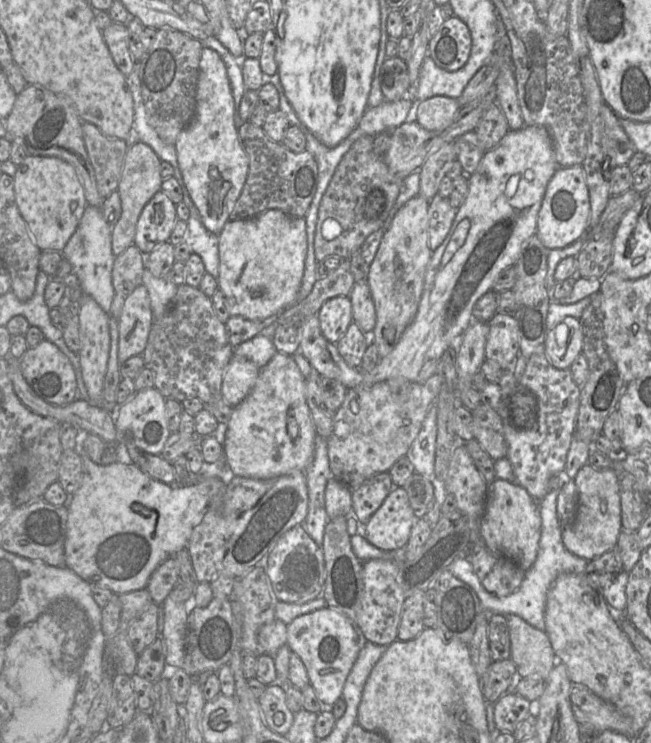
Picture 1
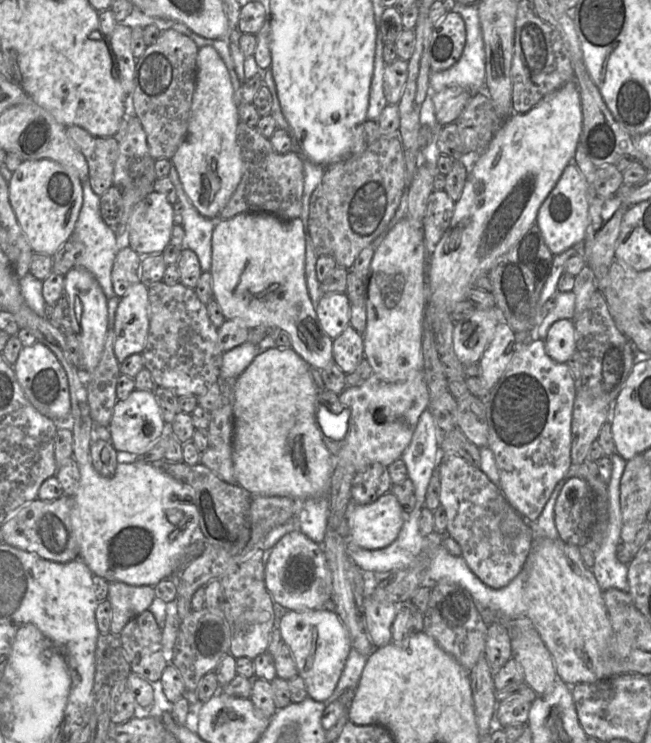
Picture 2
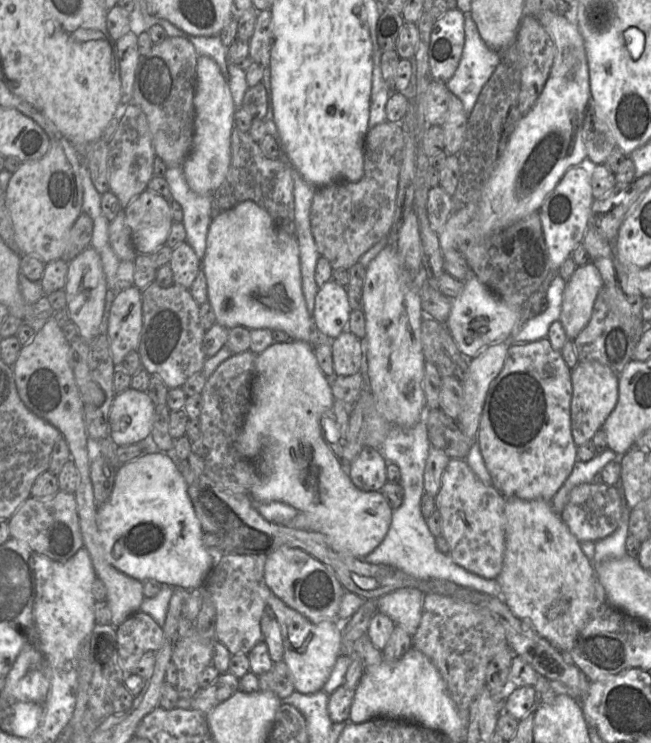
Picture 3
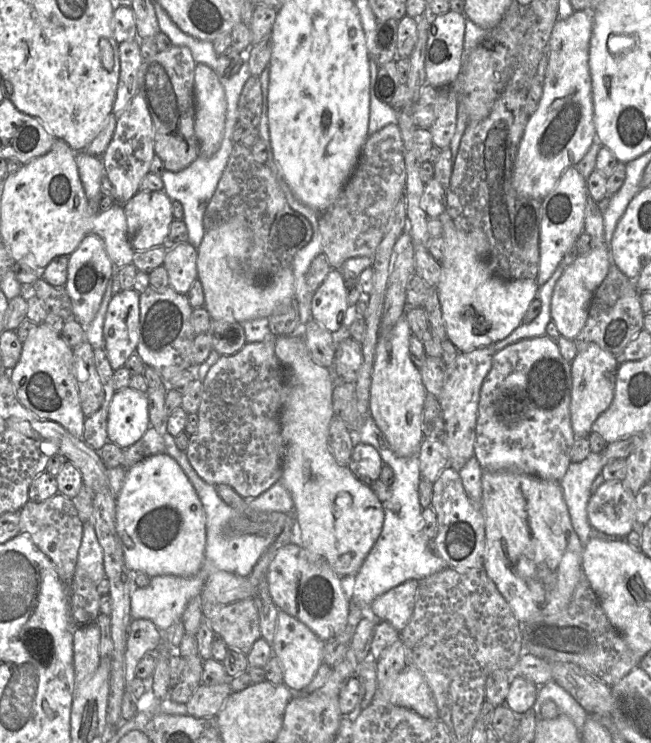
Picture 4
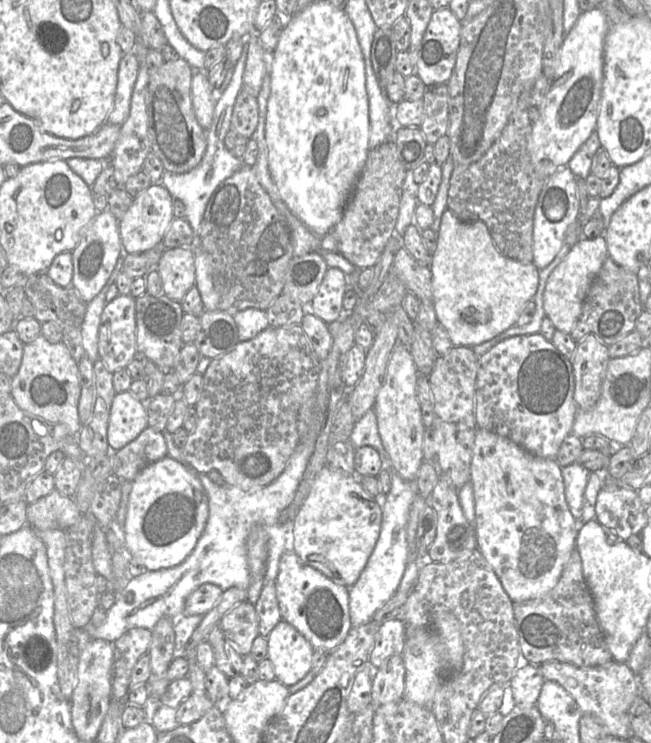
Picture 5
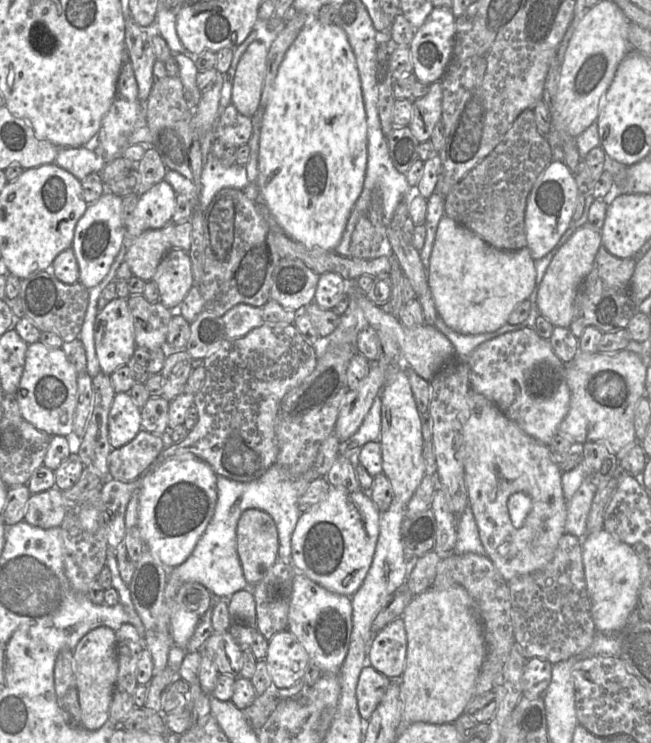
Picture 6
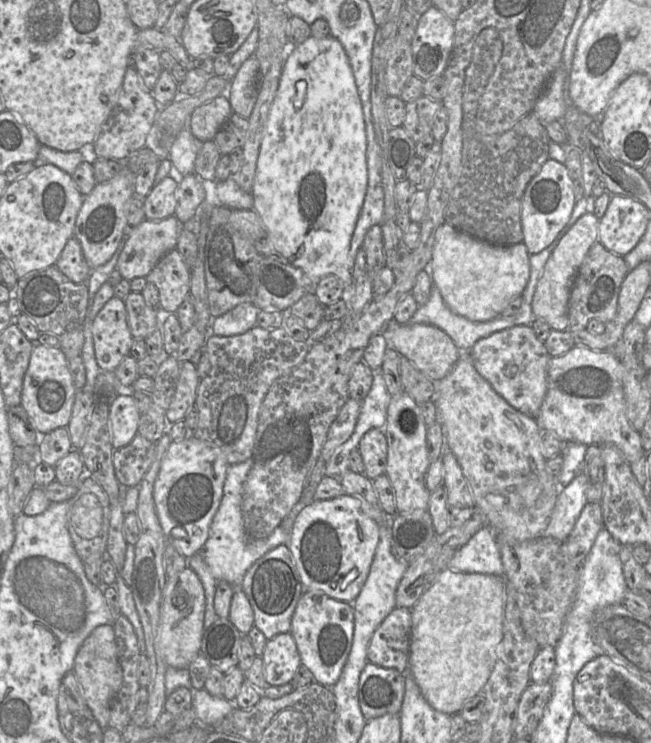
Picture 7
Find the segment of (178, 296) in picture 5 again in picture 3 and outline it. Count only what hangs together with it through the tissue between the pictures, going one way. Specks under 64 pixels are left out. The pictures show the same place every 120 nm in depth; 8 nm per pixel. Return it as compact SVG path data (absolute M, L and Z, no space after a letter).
M183 242L173 248L169 266L173 273L174 284L189 289L201 269L201 261L192 247Z

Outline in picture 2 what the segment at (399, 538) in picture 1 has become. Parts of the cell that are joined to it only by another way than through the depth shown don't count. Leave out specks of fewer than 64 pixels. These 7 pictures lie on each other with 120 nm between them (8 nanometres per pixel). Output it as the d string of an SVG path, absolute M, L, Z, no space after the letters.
M389 491L367 505L350 502L345 517L349 538L367 550L389 546L398 536L405 520L397 498Z

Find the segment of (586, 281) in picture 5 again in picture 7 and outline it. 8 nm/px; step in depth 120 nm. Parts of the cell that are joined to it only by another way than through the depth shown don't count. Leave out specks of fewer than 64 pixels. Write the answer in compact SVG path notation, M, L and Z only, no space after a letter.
M586 212L570 228L548 258L532 299L535 318L545 321L552 330L569 329L568 303L575 276L590 247L598 241L599 219Z

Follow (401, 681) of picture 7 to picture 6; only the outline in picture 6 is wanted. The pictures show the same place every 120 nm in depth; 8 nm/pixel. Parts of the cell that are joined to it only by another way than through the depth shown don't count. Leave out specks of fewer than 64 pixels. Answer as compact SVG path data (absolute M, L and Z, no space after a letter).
M366 664L359 675L356 697L359 714L367 722L393 680Z

